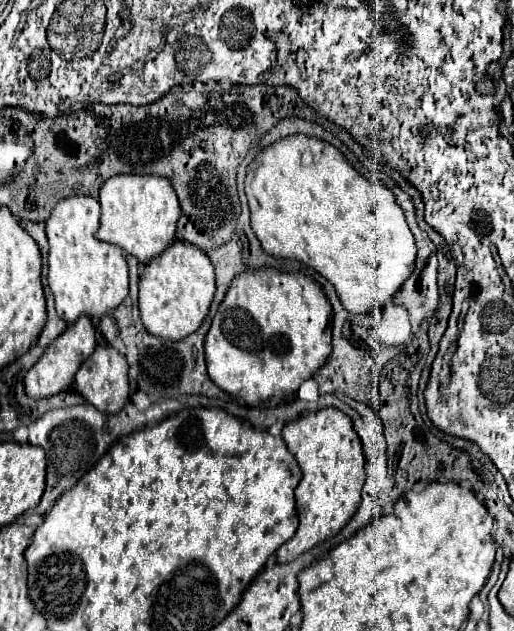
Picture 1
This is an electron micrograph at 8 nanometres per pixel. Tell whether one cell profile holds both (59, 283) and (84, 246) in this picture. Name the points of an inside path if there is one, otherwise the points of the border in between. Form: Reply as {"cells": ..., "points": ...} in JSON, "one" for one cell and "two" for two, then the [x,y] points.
{"cells":"one","points":[[82,267]]}

